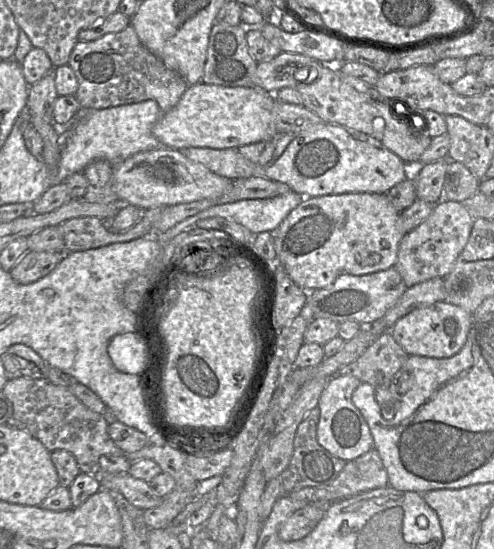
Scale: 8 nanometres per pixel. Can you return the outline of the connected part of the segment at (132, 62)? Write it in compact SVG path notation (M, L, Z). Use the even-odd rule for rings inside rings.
M130 24L120 32L93 41L78 40L67 64L77 77L75 97L83 108L104 109L152 99L158 103L161 113L166 113L178 104L189 86L142 44Z

